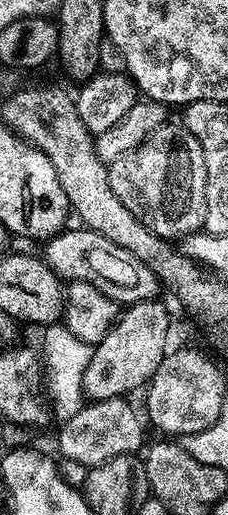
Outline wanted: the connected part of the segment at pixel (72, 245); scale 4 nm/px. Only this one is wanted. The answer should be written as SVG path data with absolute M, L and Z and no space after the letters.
M87 228L70 229L63 229L61 234L53 235L45 243L47 246L44 262L59 279L92 284L92 288L96 288L114 304L149 302L159 297L160 283L152 267L126 248L120 247L95 231Z

